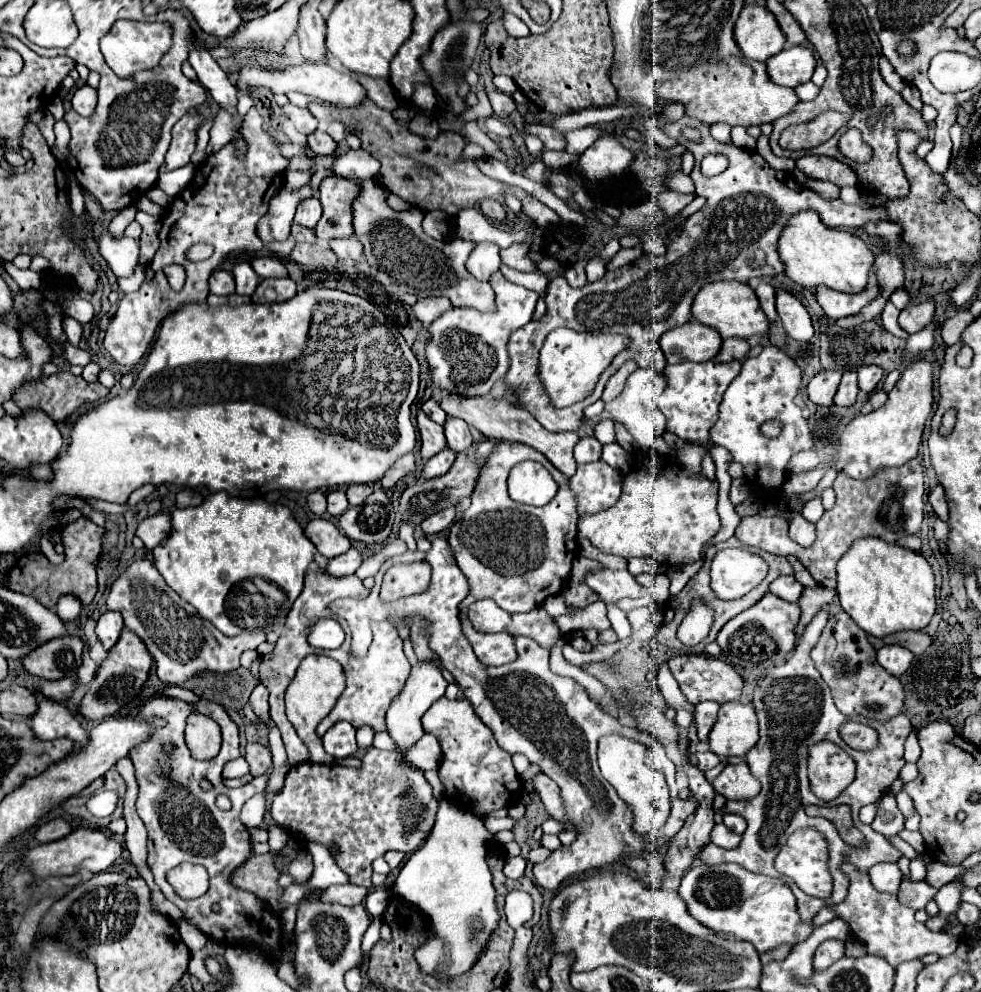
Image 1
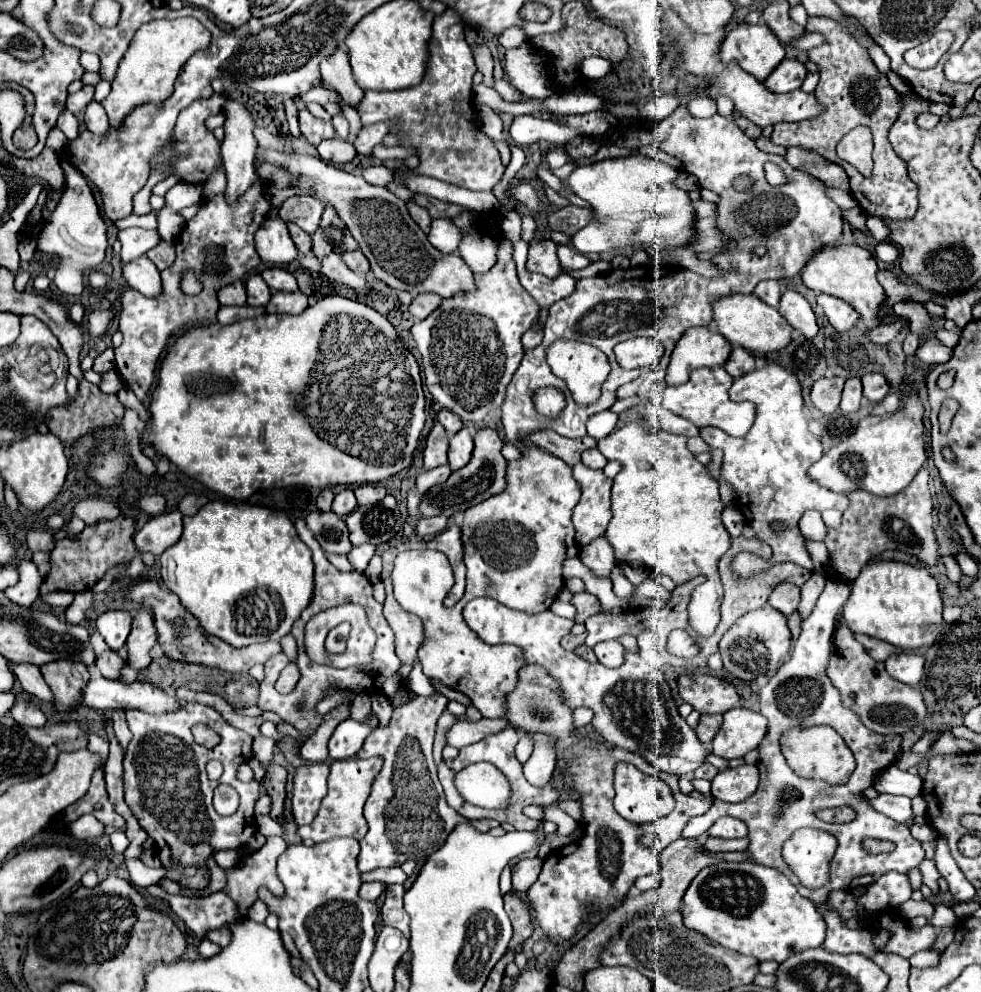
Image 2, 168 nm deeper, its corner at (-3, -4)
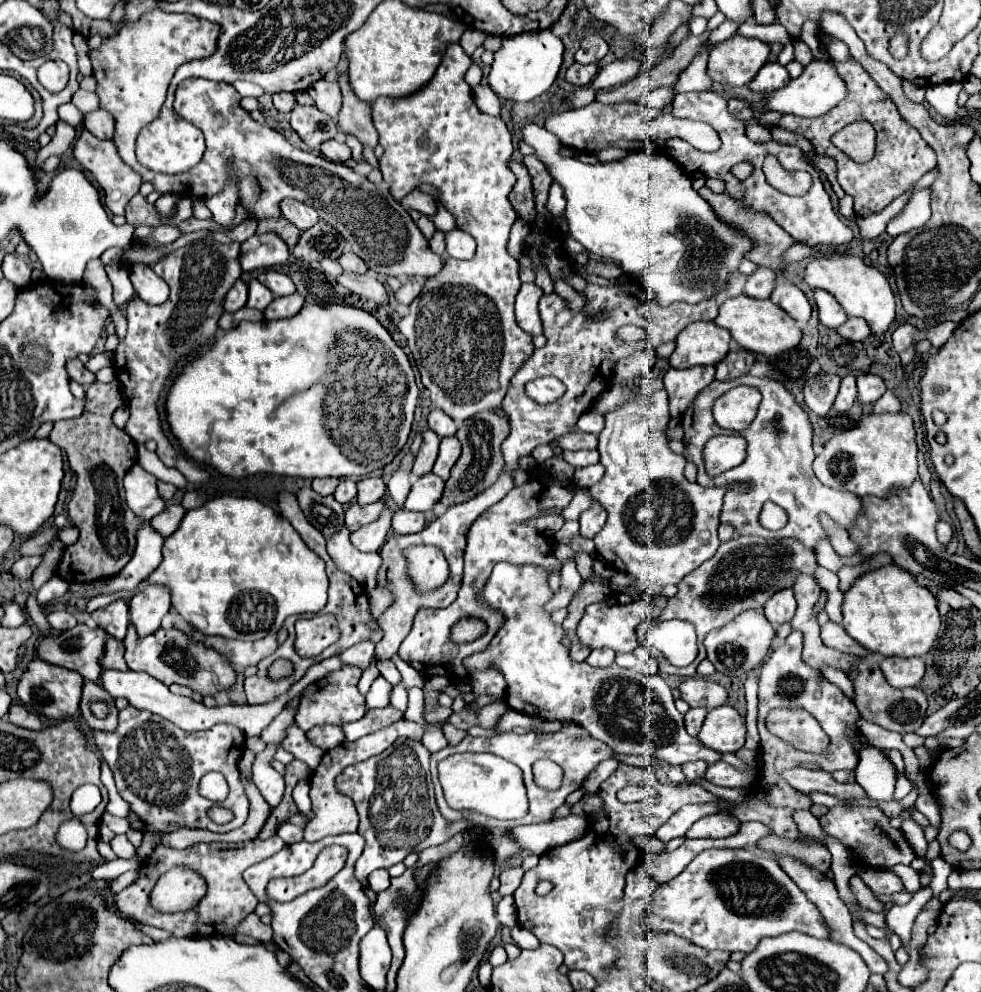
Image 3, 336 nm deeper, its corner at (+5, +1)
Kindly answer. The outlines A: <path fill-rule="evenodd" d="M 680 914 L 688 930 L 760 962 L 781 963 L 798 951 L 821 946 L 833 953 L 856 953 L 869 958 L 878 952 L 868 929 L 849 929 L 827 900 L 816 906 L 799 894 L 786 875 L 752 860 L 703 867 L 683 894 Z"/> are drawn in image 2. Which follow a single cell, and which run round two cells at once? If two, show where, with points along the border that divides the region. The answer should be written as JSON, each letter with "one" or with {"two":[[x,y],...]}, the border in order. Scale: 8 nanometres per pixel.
{"A":{"two":[[818,906],[817,910],[825,924],[825,937],[822,945]]}}

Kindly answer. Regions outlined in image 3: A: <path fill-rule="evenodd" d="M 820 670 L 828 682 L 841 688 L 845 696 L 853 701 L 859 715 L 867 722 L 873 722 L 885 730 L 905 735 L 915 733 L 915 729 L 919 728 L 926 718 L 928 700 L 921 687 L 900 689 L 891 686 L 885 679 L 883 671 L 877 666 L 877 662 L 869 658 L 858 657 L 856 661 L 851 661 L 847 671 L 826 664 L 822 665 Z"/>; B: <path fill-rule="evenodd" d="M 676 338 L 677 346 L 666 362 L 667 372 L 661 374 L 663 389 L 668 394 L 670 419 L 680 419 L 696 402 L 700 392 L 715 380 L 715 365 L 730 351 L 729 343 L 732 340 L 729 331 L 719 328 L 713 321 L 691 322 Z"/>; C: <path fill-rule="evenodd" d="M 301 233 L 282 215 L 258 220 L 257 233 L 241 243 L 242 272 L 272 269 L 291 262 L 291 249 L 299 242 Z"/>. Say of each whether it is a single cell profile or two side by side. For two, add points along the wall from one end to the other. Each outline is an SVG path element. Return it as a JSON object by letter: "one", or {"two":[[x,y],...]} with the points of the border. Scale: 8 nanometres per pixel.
{"A":{"two":[[845,671],[854,690],[853,700]]},"B":{"two":[[714,365],[699,364],[679,369],[667,367]]},"C":{"two":[[257,233],[272,231],[290,249]]}}

